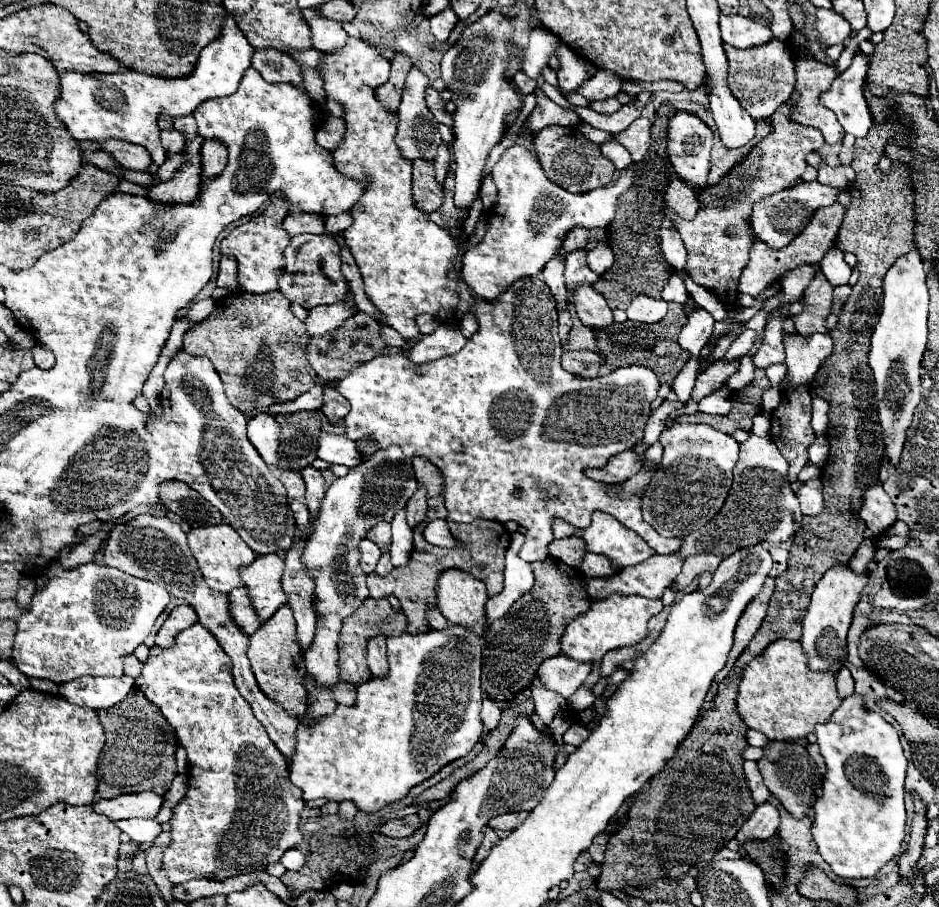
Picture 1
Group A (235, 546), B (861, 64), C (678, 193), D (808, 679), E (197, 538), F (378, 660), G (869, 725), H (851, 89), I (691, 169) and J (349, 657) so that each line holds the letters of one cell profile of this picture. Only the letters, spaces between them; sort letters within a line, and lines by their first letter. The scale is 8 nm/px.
A E
B H
C
D
F
G
I
J

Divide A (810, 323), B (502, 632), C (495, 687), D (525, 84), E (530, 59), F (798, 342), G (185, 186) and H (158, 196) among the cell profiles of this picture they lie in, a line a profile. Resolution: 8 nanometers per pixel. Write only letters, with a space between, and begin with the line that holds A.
A
B C
D
E
F
G H

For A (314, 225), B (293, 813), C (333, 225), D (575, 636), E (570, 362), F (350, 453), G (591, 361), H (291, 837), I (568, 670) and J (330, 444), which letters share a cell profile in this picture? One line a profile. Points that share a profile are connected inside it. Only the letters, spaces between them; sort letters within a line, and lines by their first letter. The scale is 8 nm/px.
A
B H
C
D
E G
F J
I

